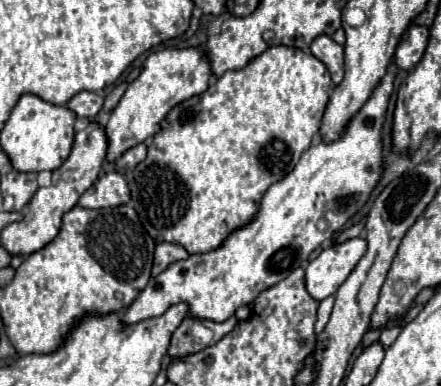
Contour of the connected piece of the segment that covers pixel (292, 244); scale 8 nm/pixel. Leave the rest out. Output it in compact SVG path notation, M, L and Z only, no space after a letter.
M392 59L370 99L346 123L336 141L312 143L302 153L298 165L282 181L268 187L258 203L254 219L248 225L234 229L218 249L190 255L150 279L138 299L126 309L124 321L138 323L142 319L158 317L180 301L188 303L190 317L226 321L238 307L250 305L260 291L276 285L308 261L308 255L314 249L330 241L350 217L364 209L382 177L382 125L394 89L394 77L396 63Z

